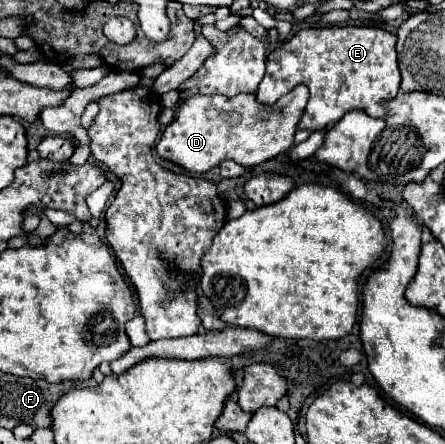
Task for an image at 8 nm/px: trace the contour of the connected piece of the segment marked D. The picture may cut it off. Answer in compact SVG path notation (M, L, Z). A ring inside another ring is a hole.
M299 85L275 105L259 105L253 93L239 93L235 97L223 95L191 95L181 99L173 121L163 129L155 145L159 157L179 165L189 173L207 173L221 161L235 161L251 167L285 153L293 145L293 135L307 105L307 87Z

